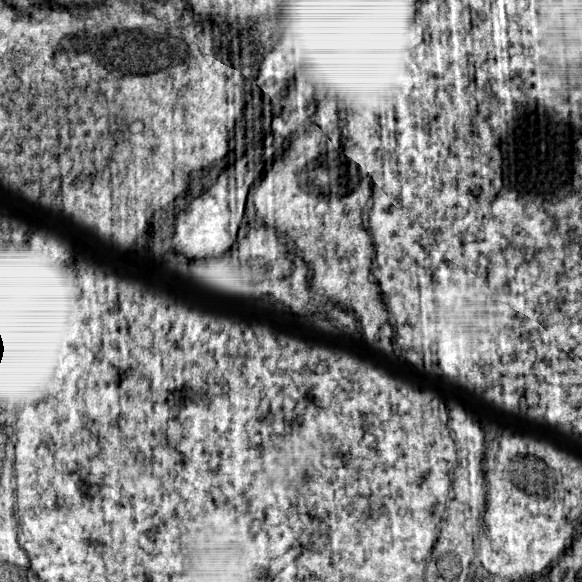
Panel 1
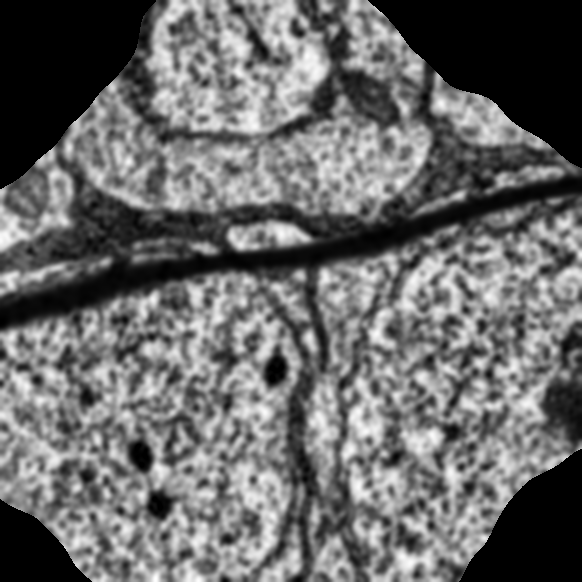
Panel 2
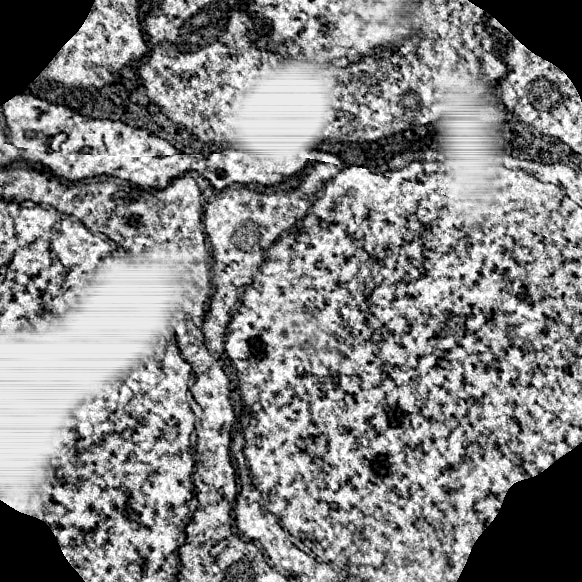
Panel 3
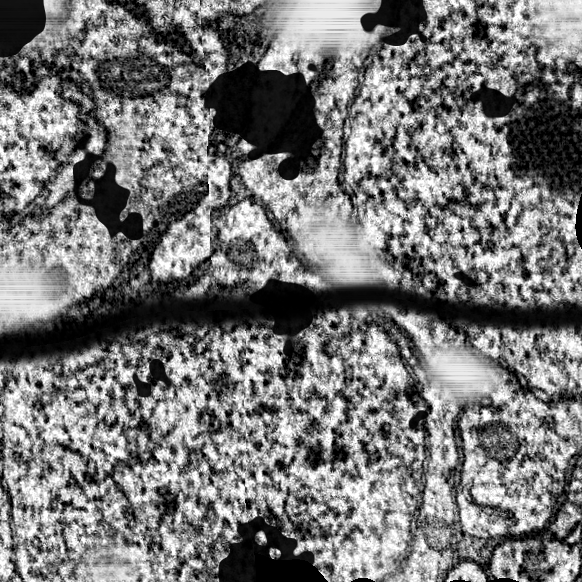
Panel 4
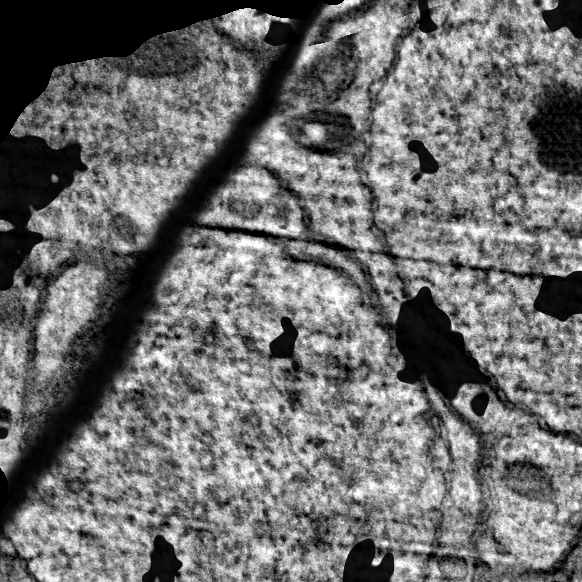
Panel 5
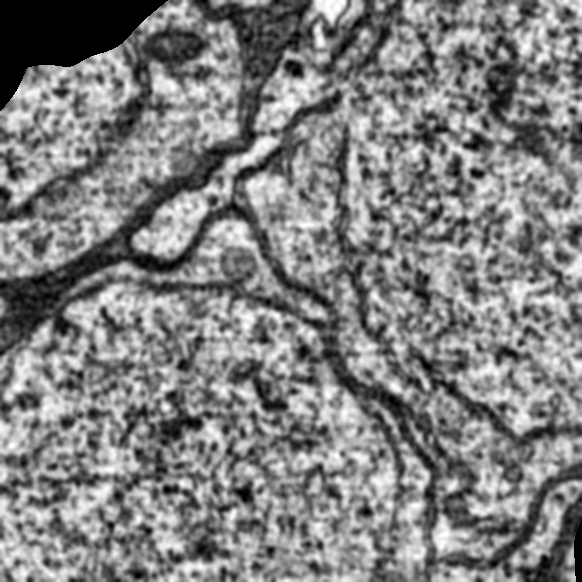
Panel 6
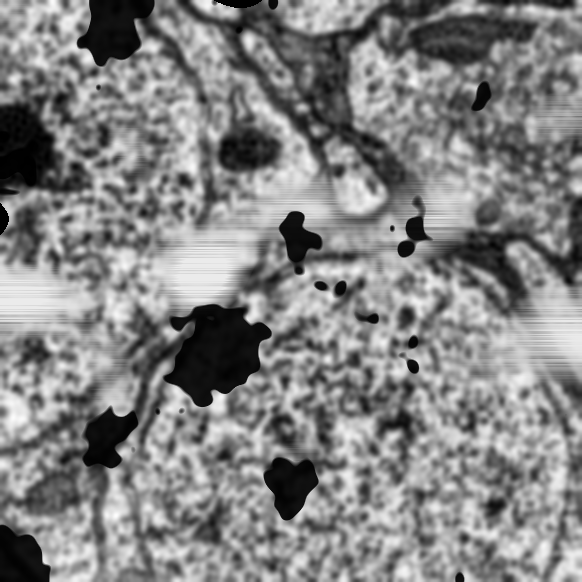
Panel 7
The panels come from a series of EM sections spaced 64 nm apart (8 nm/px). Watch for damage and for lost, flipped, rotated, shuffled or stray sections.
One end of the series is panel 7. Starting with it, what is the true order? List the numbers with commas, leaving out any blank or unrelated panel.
7, 1, 5, 4, 3, 2, 6

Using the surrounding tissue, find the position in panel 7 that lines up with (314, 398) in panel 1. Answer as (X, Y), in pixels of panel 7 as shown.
(275, 420)

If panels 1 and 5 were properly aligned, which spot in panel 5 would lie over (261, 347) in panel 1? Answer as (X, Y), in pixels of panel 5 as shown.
(228, 350)

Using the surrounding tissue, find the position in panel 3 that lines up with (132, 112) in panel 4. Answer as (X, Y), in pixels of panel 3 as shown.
(238, 45)

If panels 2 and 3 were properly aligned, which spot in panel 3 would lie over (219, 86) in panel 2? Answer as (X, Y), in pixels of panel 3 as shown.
(347, 10)

